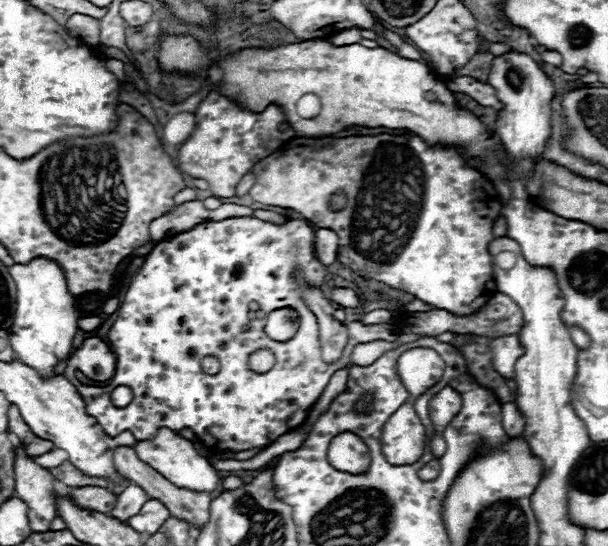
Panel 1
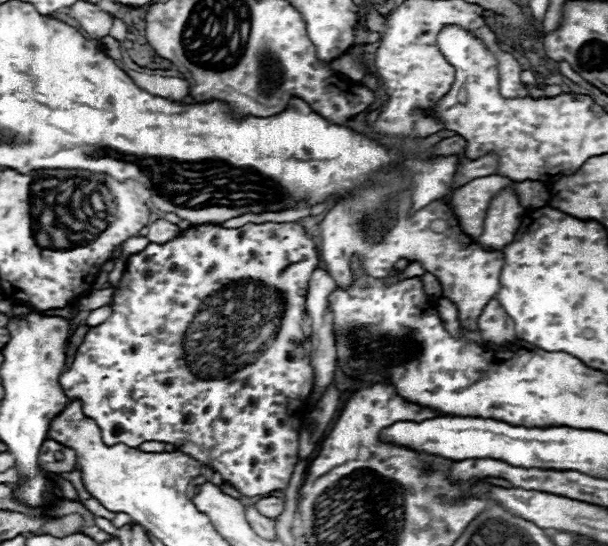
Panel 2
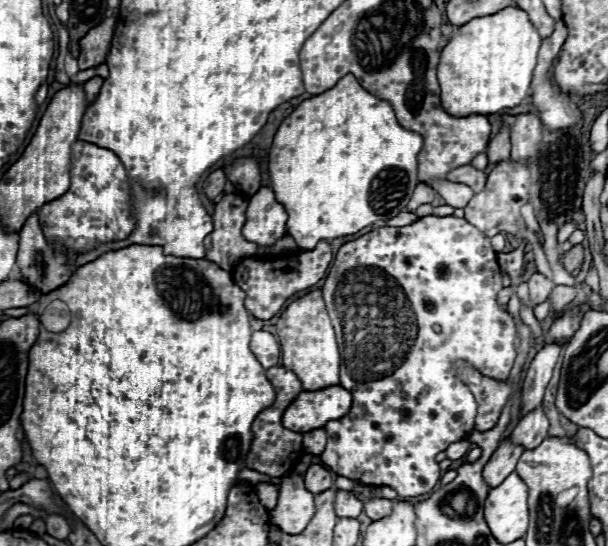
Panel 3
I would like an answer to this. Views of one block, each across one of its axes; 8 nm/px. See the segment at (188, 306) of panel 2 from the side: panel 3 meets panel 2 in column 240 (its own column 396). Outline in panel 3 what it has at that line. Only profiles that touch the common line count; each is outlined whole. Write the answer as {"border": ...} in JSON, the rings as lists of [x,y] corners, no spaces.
{"border":[[[424,216],[408,226],[394,227],[384,226],[378,230],[372,230],[352,242],[346,242],[336,258],[334,264],[326,276],[326,282],[322,286],[322,294],[326,300],[328,314],[336,328],[342,330],[342,368],[340,368],[340,384],[346,390],[352,390],[352,408],[350,412],[340,418],[338,422],[328,422],[324,430],[328,432],[328,444],[322,452],[322,462],[336,472],[338,476],[346,476],[360,484],[372,484],[372,486],[390,486],[398,492],[400,498],[420,496],[422,492],[430,492],[440,482],[440,468],[436,464],[436,454],[446,450],[452,442],[460,442],[474,430],[474,418],[476,418],[476,400],[466,384],[462,384],[456,378],[456,372],[452,370],[454,360],[466,360],[470,362],[480,374],[486,374],[494,380],[508,380],[510,368],[516,358],[514,350],[514,338],[516,328],[514,320],[508,312],[504,312],[498,306],[498,292],[502,290],[502,272],[496,262],[496,252],[490,246],[490,238],[486,238],[478,228],[470,226],[464,218],[456,216]]]}

